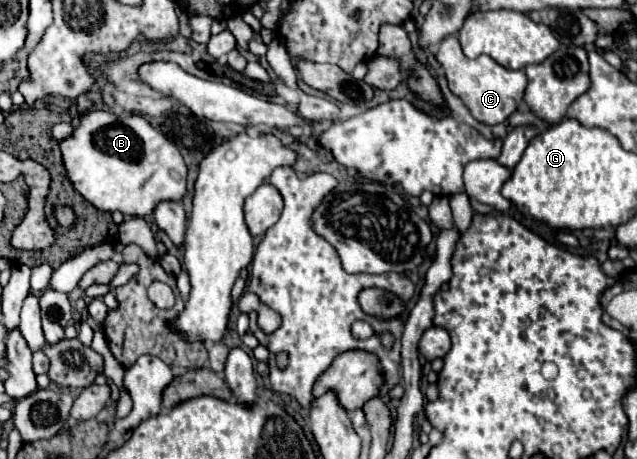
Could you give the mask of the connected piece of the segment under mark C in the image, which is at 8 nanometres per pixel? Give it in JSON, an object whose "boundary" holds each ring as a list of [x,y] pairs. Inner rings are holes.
{"boundary":[[[449,35],[443,39],[443,43],[439,43],[435,59],[445,69],[449,89],[457,97],[461,97],[461,101],[467,105],[467,109],[473,113],[473,117],[481,123],[487,123],[487,125],[503,123],[523,101],[523,91],[527,87],[525,73],[505,69],[499,63],[495,63],[489,55],[479,55],[477,59],[467,59],[461,51],[457,35]]]}

